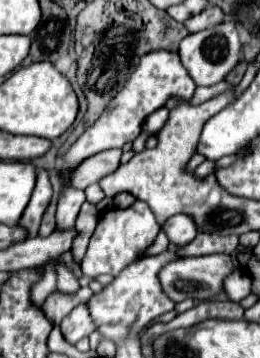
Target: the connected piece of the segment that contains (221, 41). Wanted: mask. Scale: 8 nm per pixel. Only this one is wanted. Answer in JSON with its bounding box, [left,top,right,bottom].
[179,20,241,86]

